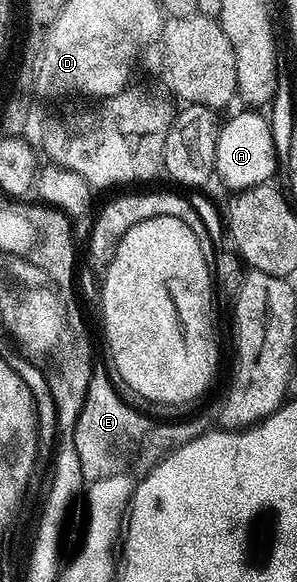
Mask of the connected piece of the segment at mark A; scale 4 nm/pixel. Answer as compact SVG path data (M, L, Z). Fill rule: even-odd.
M241 110L229 121L220 125L215 146L216 179L222 180L229 190L240 190L270 183L277 172L279 157L275 150L275 142L271 134L268 119L257 110Z

